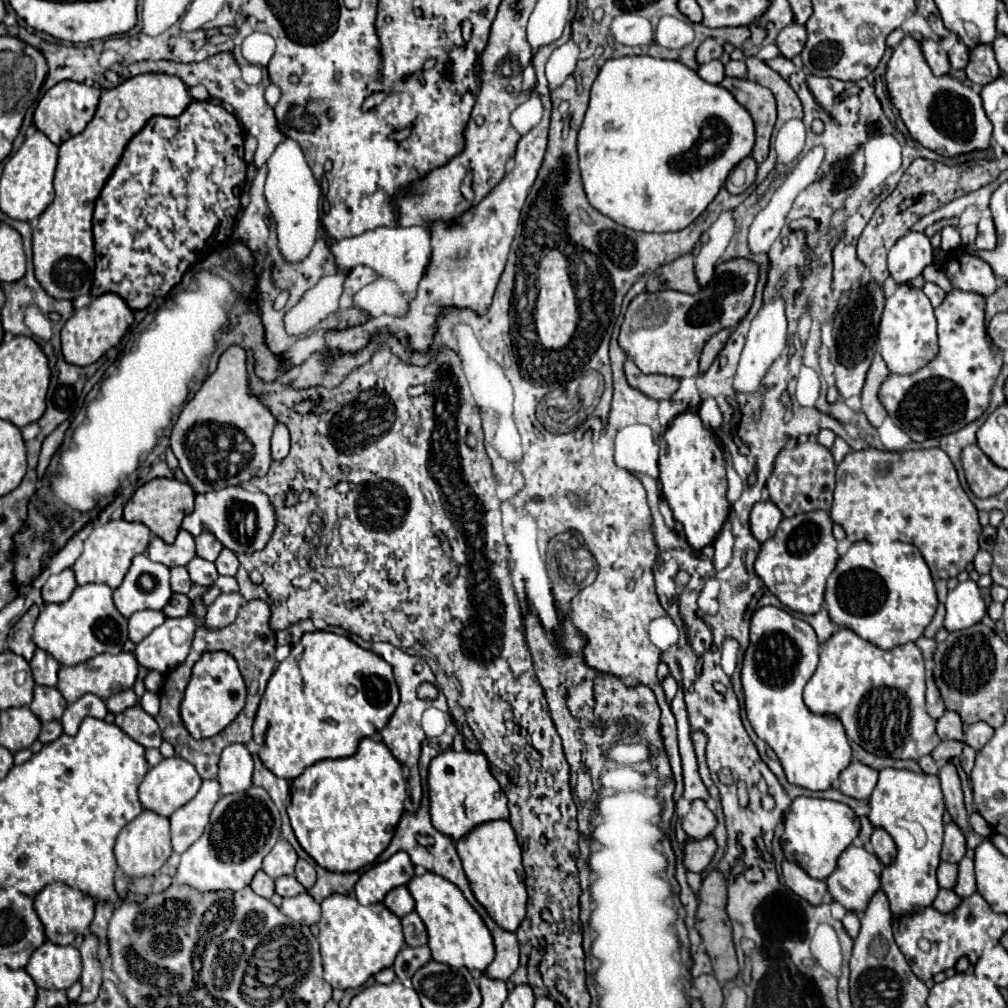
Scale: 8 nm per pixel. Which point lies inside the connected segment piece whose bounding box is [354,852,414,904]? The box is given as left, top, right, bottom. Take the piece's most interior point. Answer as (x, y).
(376, 882)

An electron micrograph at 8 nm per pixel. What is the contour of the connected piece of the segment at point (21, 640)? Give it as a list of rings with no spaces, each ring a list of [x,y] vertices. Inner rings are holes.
[[[30,606],[30,610],[12,626],[12,636],[8,638],[8,650],[12,650],[14,654],[30,660],[34,656],[36,644],[32,642],[32,628],[36,624],[40,610],[38,606]]]

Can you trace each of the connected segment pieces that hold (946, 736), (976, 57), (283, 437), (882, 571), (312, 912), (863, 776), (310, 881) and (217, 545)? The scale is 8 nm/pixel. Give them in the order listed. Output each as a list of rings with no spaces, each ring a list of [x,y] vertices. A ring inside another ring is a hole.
[[[946,708],[944,714],[936,720],[936,732],[942,740],[962,740],[964,732],[962,732],[962,720],[958,712]]]
[[[978,44],[976,48],[970,50],[966,76],[974,84],[982,86],[982,84],[986,84],[986,80],[994,80],[994,76],[998,76],[998,72],[1000,72],[1000,68],[998,68],[994,50],[990,44]]]
[[[278,422],[276,428],[274,428],[274,434],[272,434],[272,458],[282,460],[282,458],[288,456],[288,452],[290,452],[288,428],[286,428],[286,424]]]
[[[866,540],[854,542],[850,550],[838,558],[836,568],[826,582],[824,602],[834,624],[854,630],[860,638],[882,650],[918,640],[938,606],[934,580],[914,544],[896,542],[892,558],[878,564],[872,562],[870,544]]]
[[[302,892],[292,898],[284,898],[280,912],[306,926],[316,924],[320,920],[320,904],[308,892]]]
[[[852,760],[840,774],[838,778],[838,788],[842,792],[846,792],[848,796],[852,798],[858,798],[858,800],[868,800],[874,786],[878,782],[878,770],[858,762],[858,760]]]
[[[298,860],[298,864],[296,864],[296,878],[298,878],[298,882],[308,890],[310,886],[314,886],[314,882],[316,882],[316,870],[314,870],[314,866],[312,864],[308,864],[306,860]]]
[[[202,532],[200,536],[196,536],[196,554],[204,560],[214,562],[218,558],[222,550],[222,542],[216,540],[216,536],[212,532]]]

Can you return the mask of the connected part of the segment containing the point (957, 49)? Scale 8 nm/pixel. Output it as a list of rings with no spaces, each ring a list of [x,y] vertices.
[[[956,42],[956,44],[950,48],[948,60],[950,60],[952,68],[964,68],[964,66],[966,66],[966,52],[968,52],[968,48],[966,48],[966,44],[962,44],[962,42]]]

